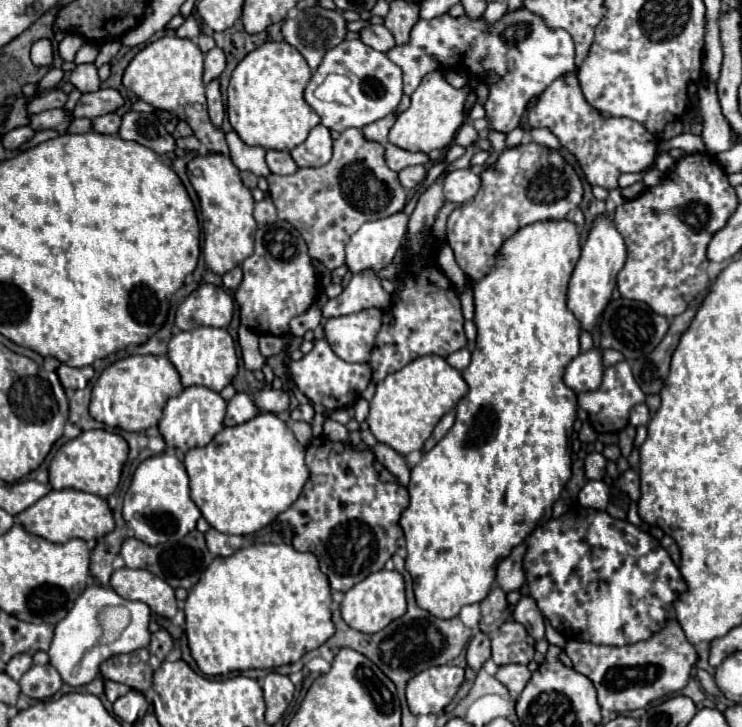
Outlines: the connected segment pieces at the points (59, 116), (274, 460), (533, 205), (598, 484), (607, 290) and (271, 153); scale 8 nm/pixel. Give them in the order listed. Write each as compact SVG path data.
M57 108L57 110L45 110L41 114L35 114L31 116L31 128L35 132L41 132L41 130L57 130L57 132L65 132L69 128L73 120L73 114L67 114L63 108Z
M275 414L257 418L233 428L223 428L207 446L185 454L191 500L203 518L223 534L253 534L285 512L301 494L309 478L303 462L305 448L295 440L291 428Z
M537 142L505 148L497 162L481 174L481 188L473 200L455 208L447 218L447 244L455 252L455 262L471 282L489 274L489 260L499 246L519 228L539 220L563 220L579 206L583 186L561 152Z
M589 480L579 492L579 504L585 508L605 510L609 502L609 494L611 494L611 488L603 480Z
M605 216L597 218L583 244L581 258L571 274L569 290L567 290L567 306L579 320L581 330L591 332L595 328L601 312L605 310L605 306L611 300L611 294L617 286L617 274L621 272L623 264L625 264L625 244L623 244L621 234L617 232L617 228L611 220L607 220Z
M267 150L267 166L273 174L293 174L297 170L297 164L293 162L289 152L279 152L279 150Z

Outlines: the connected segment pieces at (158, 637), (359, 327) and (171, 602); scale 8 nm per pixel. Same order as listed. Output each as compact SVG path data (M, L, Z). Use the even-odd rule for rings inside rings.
M159 630L159 632L151 634L151 642L149 642L147 648L149 648L149 652L155 654L159 660L165 660L167 654L171 652L171 648L173 648L173 640L171 640L171 636L169 636L165 630Z
M369 308L355 314L329 318L325 324L325 338L339 358L347 362L367 362L379 328L381 310Z
M121 568L111 574L111 588L127 600L139 600L145 602L151 612L163 618L173 618L177 612L177 600L173 588L153 576L147 570L131 570L131 568Z

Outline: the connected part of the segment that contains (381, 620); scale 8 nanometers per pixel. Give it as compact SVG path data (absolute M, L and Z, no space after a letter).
M379 570L375 574L369 574L365 580L355 584L349 592L345 592L345 598L341 602L341 616L343 620L359 632L375 634L383 630L389 622L401 618L407 610L405 600L405 582L403 576L397 570Z

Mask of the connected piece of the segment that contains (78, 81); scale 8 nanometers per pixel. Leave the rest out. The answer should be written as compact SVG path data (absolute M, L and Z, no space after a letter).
M79 64L71 76L69 76L69 82L81 92L95 92L101 88L101 82L99 82L99 76L97 76L97 68L95 64Z

